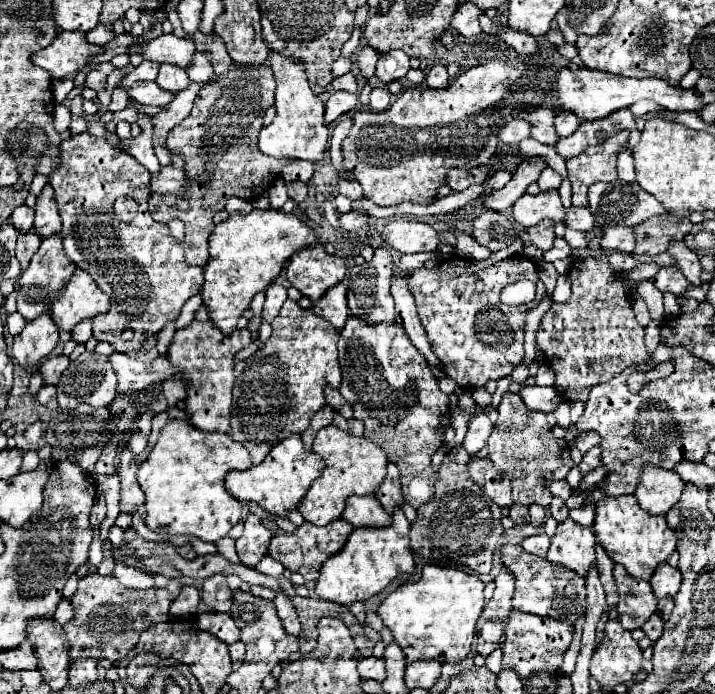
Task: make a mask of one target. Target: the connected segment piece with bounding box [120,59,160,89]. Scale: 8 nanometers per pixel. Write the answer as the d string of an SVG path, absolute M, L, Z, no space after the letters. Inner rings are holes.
M144 59L144 61L142 61L132 73L128 73L126 79L120 83L122 89L128 89L128 85L132 85L132 81L154 81L154 79L158 77L158 67L160 67L160 63Z

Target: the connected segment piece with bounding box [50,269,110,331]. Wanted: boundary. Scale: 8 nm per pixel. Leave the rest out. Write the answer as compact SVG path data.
M76 269L68 285L64 287L64 293L60 293L56 303L52 305L50 317L58 329L72 331L80 321L92 319L100 313L106 313L108 309L108 295L102 293L102 289L86 271Z

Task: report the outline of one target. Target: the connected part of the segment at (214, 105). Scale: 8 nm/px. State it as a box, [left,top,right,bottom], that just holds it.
[150,65,292,267]

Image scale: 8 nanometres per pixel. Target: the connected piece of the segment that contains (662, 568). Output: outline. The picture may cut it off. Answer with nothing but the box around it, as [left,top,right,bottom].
[650,563,682,599]

